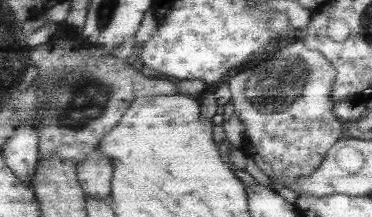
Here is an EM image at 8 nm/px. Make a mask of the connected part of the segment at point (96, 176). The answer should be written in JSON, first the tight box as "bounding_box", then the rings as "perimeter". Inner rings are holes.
{"bounding_box":[79,149,113,201],"perimeter":[[[97,149],[89,159],[85,159],[85,163],[79,165],[79,177],[87,197],[109,201],[113,193],[113,163],[111,159],[105,159],[101,149]]]}

